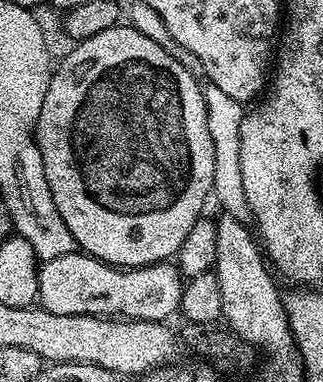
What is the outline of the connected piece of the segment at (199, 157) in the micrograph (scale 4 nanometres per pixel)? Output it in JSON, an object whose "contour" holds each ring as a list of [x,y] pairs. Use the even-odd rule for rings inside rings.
{"contour":[[[119,25],[112,29],[104,29],[104,33],[96,33],[96,37],[88,37],[81,41],[75,42],[74,47],[62,59],[62,64],[53,68],[50,76],[50,84],[48,85],[48,93],[44,97],[44,105],[40,109],[40,117],[38,118],[38,130],[36,138],[38,141],[38,152],[44,161],[44,177],[48,177],[48,189],[52,189],[52,201],[56,201],[56,209],[60,213],[60,217],[64,217],[64,225],[68,225],[68,233],[72,233],[75,244],[83,252],[98,259],[102,263],[108,263],[112,267],[119,269],[137,269],[140,267],[147,267],[153,263],[164,263],[173,260],[178,254],[180,245],[184,245],[184,237],[188,237],[188,229],[192,229],[192,225],[196,225],[196,221],[203,218],[206,207],[206,198],[210,199],[212,195],[213,185],[213,145],[212,136],[208,131],[208,113],[206,112],[205,97],[203,95],[203,84],[198,84],[194,80],[194,75],[177,59],[174,55],[169,55],[171,52],[167,48],[160,46],[156,41],[152,41],[152,37],[148,37],[144,33],[138,31],[137,26]]]}

